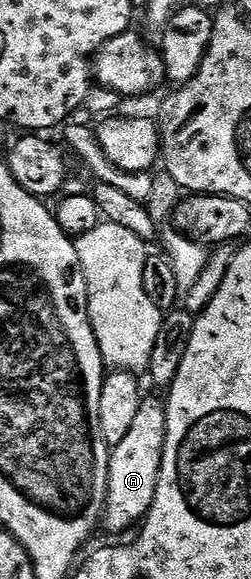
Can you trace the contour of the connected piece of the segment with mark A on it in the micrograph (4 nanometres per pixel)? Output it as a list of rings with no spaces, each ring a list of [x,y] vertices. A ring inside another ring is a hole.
[[[143,398],[136,417],[128,428],[128,437],[112,448],[108,465],[108,493],[106,508],[102,511],[101,526],[118,535],[129,527],[137,528],[150,511],[156,497],[156,485],[162,468],[166,444],[166,403],[163,400]]]

